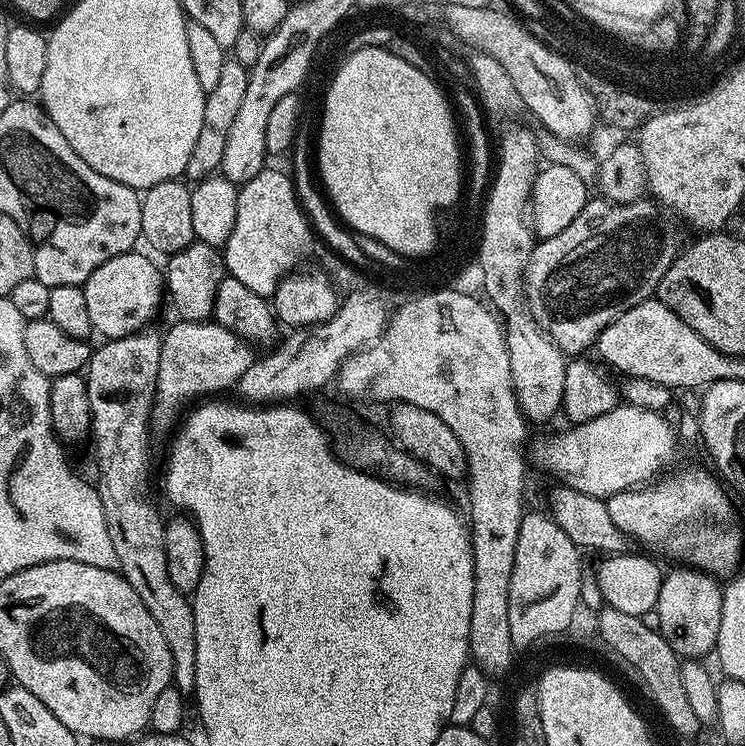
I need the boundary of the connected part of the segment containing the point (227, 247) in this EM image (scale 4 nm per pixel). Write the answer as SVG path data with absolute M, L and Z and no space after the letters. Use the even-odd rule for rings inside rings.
M265 166L259 174L244 183L238 192L238 210L234 230L222 246L227 275L238 278L242 286L250 286L254 294L265 298L271 297L275 293L278 281L297 267L296 248L304 244L304 236L300 232L306 230L308 232L310 228L309 219L305 216L296 194L293 177L287 171L285 172L279 172L272 166Z

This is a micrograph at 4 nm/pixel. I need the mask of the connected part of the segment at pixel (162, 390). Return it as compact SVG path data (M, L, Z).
M182 319L175 323L162 336L161 361L158 362L156 396L151 414L151 431L156 434L168 427L171 429L193 402L213 394L224 394L227 388L235 386L254 359L253 345L223 324Z

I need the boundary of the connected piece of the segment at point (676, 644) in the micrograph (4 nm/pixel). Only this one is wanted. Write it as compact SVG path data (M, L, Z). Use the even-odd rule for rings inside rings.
M676 566L676 569L665 575L662 590L658 590L658 602L654 611L660 623L659 632L668 640L670 646L680 658L704 658L715 649L718 630L722 626L722 602L724 588L717 577L709 572L702 572L691 566Z

